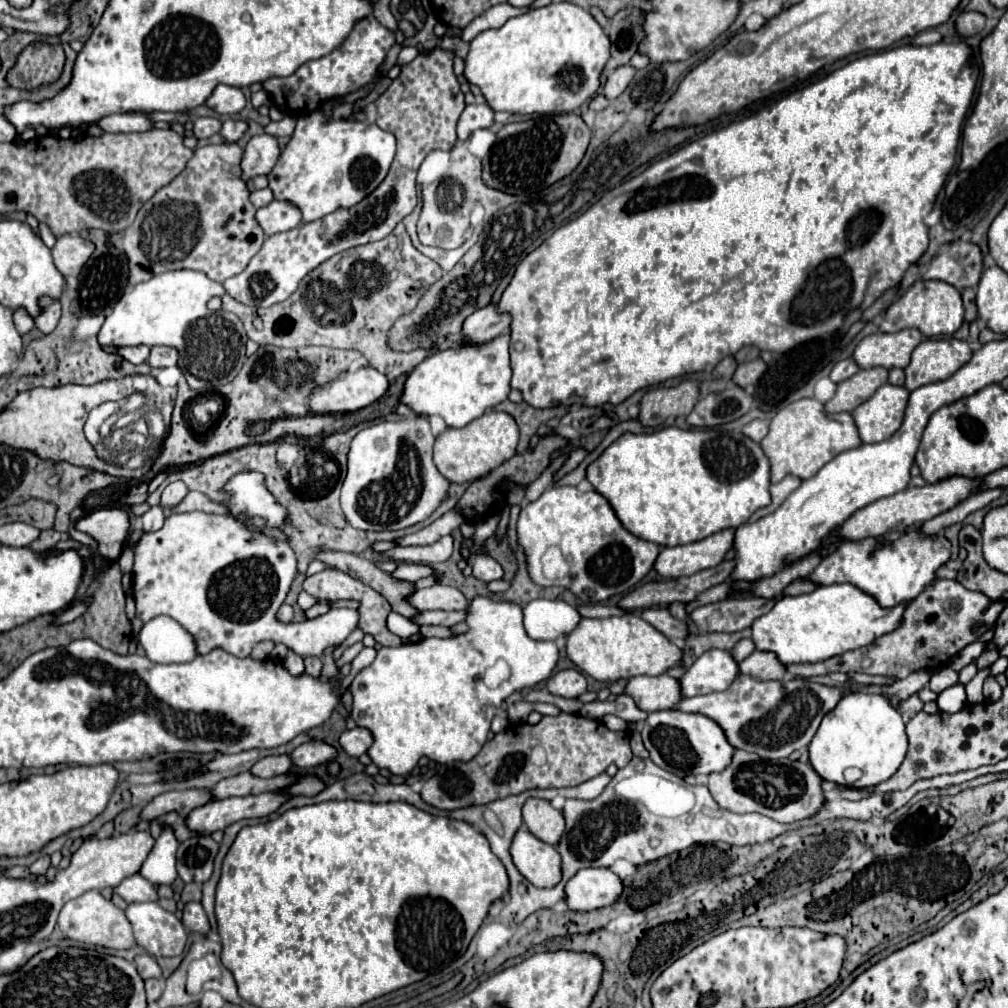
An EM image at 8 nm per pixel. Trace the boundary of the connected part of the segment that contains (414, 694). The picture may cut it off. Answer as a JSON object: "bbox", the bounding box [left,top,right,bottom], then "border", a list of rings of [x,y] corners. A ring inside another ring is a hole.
{"bbox":[351,596,557,776],"border":[[[479,596],[469,604],[467,624],[469,630],[455,638],[425,638],[419,642],[405,642],[397,648],[381,648],[375,662],[353,678],[351,718],[357,722],[357,726],[373,732],[375,742],[367,754],[379,768],[387,768],[393,774],[405,776],[413,770],[421,756],[427,756],[437,764],[469,762],[487,740],[495,708],[515,690],[531,688],[551,676],[557,664],[557,646],[555,642],[537,642],[527,636],[523,628],[521,606]],[[499,658],[507,660],[511,666],[511,676],[499,688],[487,688],[483,682],[483,672]]]}

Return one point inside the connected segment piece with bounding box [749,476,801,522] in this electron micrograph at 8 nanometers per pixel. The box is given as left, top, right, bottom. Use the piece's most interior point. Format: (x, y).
(780, 491)

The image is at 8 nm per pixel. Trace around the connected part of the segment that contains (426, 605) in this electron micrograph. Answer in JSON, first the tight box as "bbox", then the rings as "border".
{"bbox":[411,584,467,610],"border":[[[435,584],[431,588],[415,590],[411,596],[411,604],[417,610],[465,610],[467,608],[467,598],[451,586],[445,584]]]}

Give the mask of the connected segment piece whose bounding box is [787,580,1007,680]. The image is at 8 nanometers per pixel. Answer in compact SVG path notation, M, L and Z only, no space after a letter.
M935 580L931 582L905 610L903 624L877 638L869 646L833 656L815 664L791 664L787 672L803 678L829 674L829 672L867 672L889 678L907 678L917 670L941 670L949 666L953 658L971 642L979 640L989 628L995 626L1007 600L991 600L983 592L963 588L957 580Z

